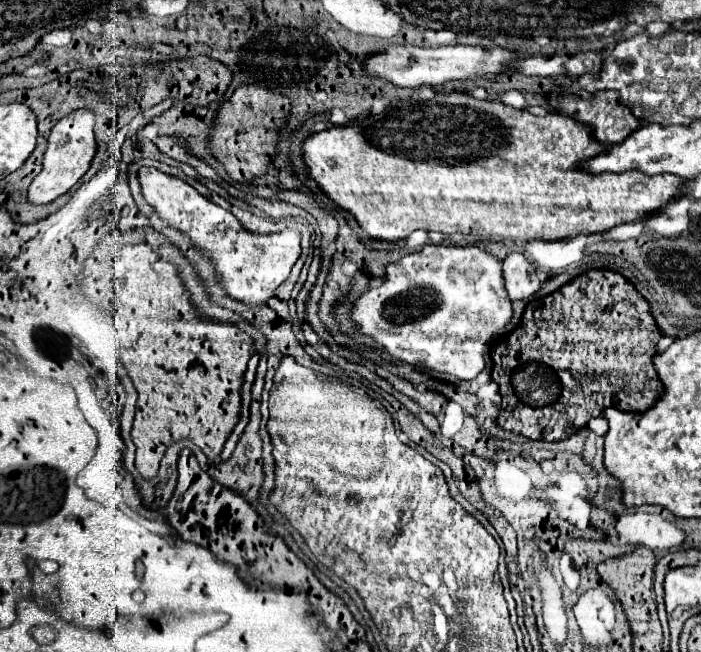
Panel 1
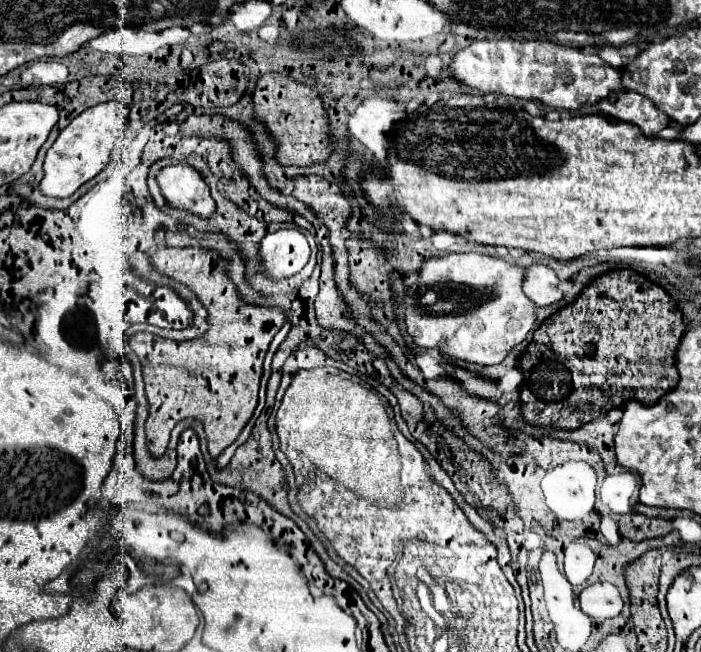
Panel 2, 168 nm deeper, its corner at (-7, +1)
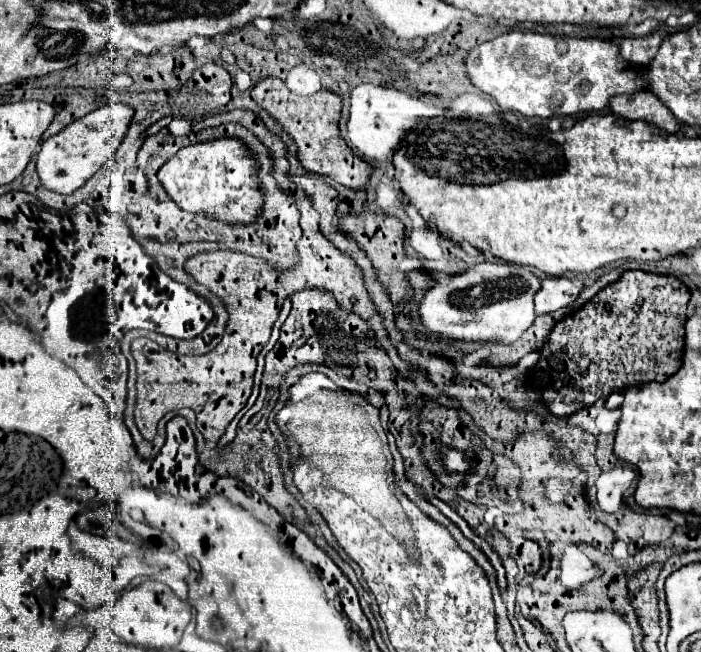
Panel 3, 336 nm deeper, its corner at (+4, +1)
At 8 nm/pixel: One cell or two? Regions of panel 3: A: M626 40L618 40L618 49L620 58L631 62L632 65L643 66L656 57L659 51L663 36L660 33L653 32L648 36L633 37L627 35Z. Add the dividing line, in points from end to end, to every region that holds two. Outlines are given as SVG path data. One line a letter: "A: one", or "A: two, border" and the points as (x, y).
A: one

